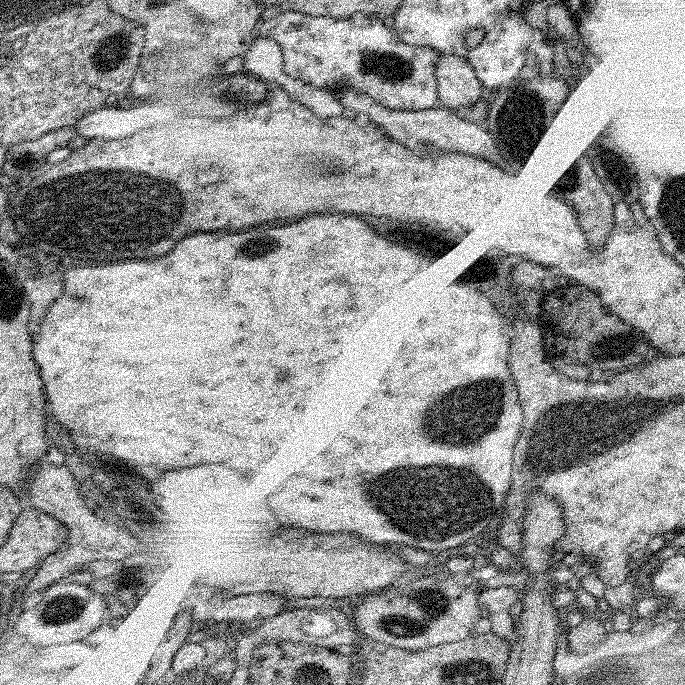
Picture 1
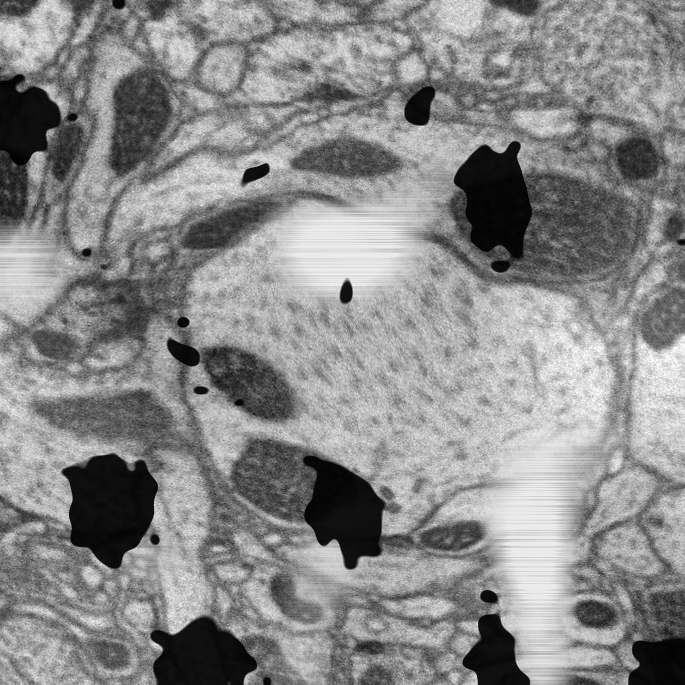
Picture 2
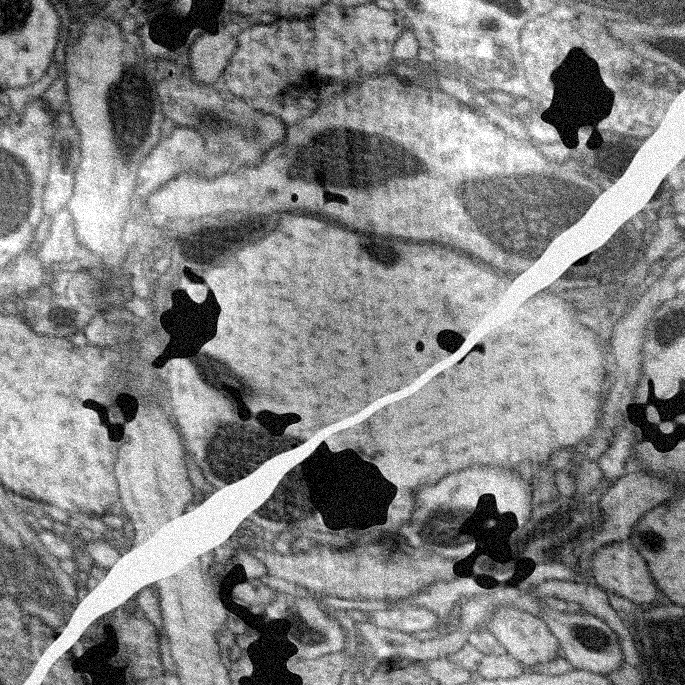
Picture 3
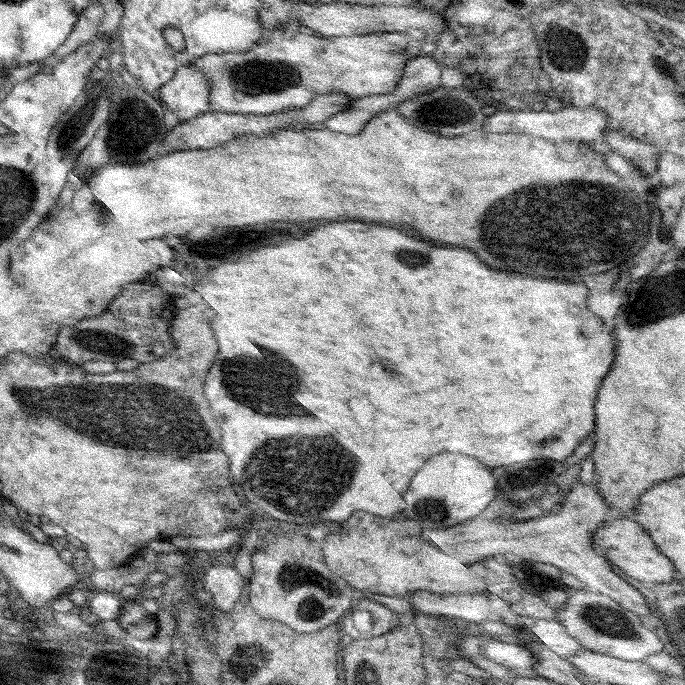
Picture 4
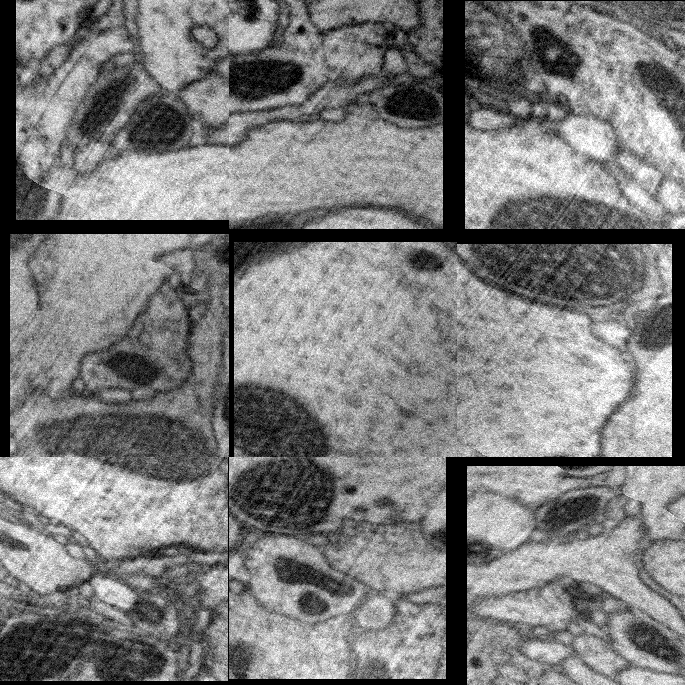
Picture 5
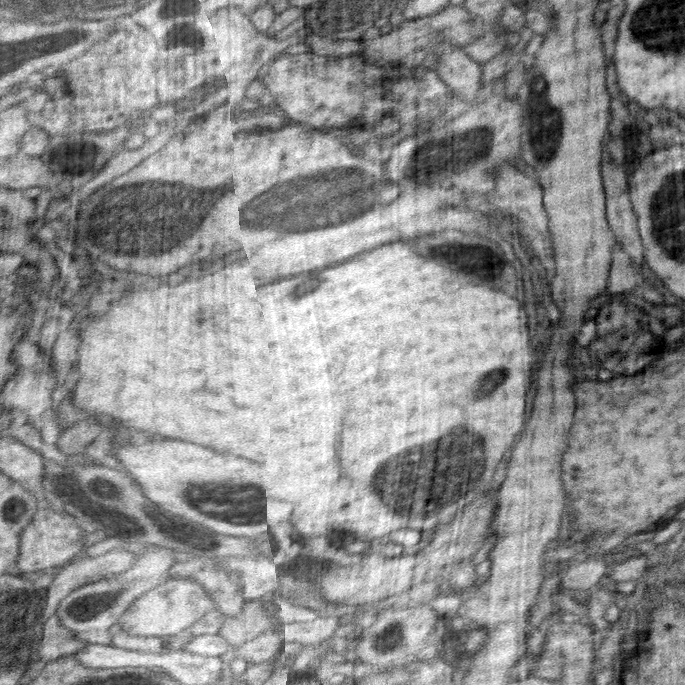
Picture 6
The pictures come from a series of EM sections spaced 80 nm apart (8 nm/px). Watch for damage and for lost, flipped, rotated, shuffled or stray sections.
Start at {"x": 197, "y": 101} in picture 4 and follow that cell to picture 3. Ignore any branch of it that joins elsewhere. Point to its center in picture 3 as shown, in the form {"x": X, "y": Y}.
{"x": 211, "y": 52}

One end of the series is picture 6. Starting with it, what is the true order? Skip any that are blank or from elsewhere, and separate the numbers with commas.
6, 3, 2, 1, 4, 5

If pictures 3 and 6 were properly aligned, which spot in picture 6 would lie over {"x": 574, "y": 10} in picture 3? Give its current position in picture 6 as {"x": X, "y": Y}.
{"x": 114, "y": 15}

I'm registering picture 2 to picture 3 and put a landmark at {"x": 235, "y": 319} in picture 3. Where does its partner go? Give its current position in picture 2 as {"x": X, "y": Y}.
{"x": 246, "y": 300}

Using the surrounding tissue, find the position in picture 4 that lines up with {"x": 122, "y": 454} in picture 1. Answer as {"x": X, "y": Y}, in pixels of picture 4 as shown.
{"x": 529, "y": 452}

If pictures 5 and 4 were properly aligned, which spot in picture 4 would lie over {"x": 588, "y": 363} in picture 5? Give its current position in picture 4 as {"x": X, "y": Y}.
{"x": 584, "y": 334}

